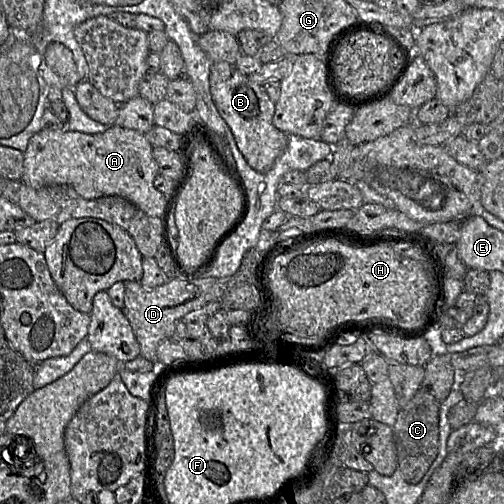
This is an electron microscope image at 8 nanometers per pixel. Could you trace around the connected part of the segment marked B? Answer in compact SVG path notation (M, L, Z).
M212 61L209 82L212 100L219 114L231 129L236 145L245 160L254 170L260 173L268 172L288 144L288 136L273 125L275 103L271 101L262 85L252 82L248 75L241 73L235 65L225 61Z

